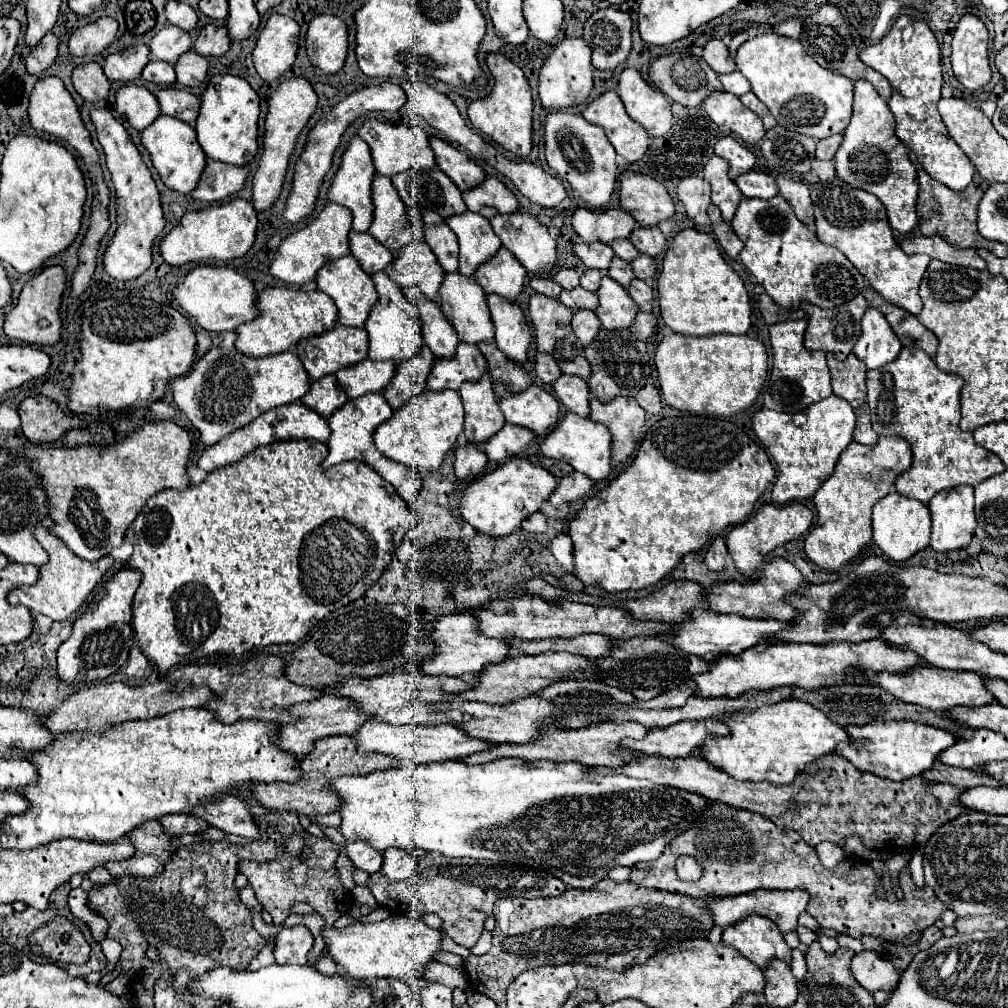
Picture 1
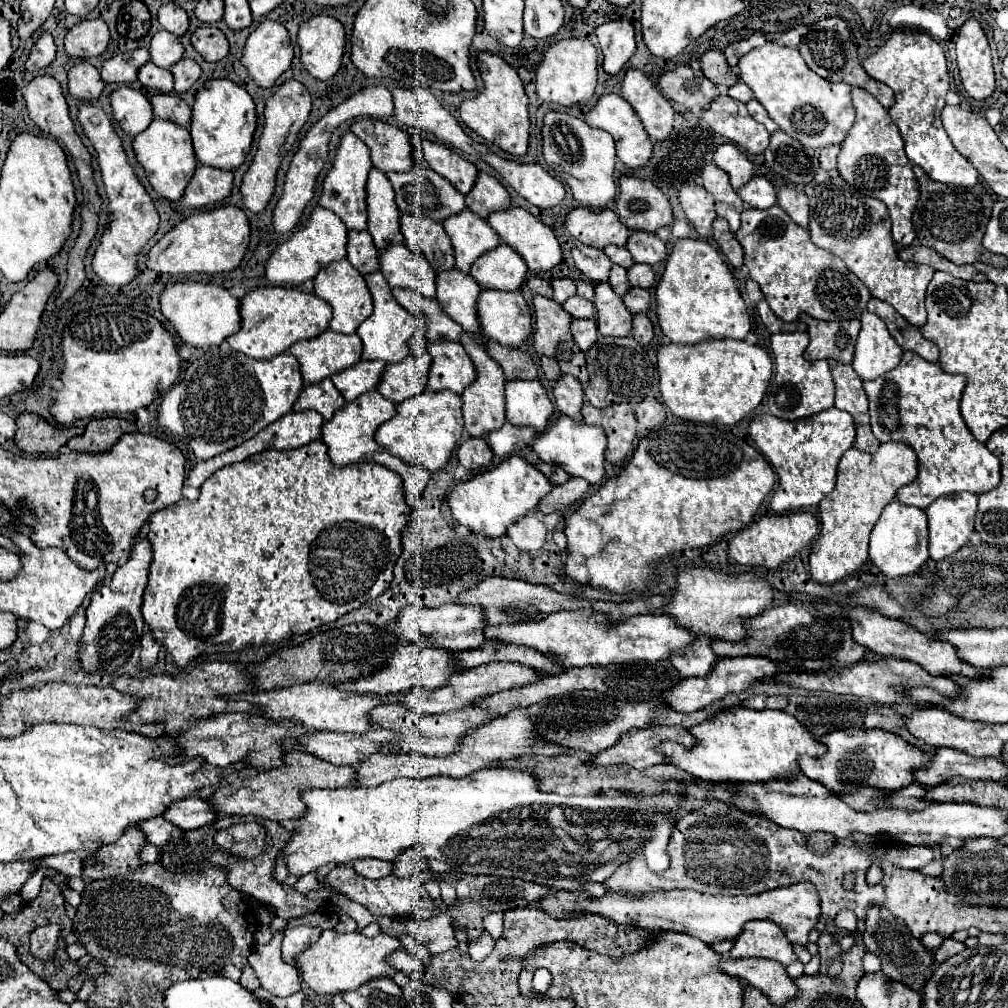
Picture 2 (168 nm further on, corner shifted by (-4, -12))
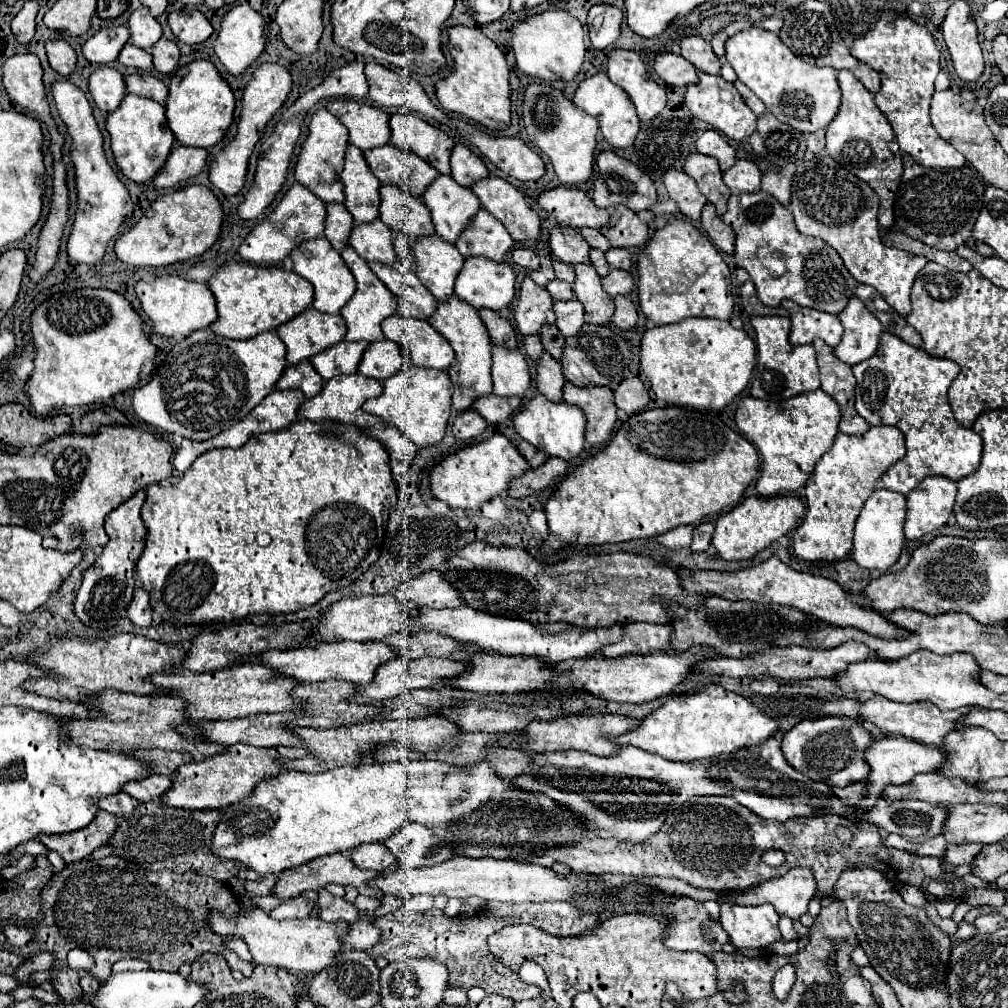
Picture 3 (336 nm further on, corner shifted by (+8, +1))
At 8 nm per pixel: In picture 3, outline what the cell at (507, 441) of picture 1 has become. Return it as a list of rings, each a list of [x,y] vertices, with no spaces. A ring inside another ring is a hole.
[[[489,394],[485,398],[479,398],[473,404],[473,410],[481,414],[491,426],[505,422],[521,408],[521,398],[497,398],[495,394]]]

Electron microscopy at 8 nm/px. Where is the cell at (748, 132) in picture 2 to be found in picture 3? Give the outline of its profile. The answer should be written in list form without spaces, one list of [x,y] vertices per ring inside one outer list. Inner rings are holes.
[[[699,72],[699,84],[689,86],[685,92],[685,104],[699,120],[709,122],[717,132],[723,132],[731,140],[743,140],[755,132],[757,116],[741,100],[737,88],[731,82],[725,82],[721,76],[711,76],[711,74]]]

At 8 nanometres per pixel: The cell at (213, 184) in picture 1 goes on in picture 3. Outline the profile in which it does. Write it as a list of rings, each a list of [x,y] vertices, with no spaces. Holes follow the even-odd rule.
[[[175,146],[169,154],[169,160],[155,176],[153,184],[159,188],[175,188],[181,182],[197,176],[205,168],[205,164],[207,164],[207,150]]]

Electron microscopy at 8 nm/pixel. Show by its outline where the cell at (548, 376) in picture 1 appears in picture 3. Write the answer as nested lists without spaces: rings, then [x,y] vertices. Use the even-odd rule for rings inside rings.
[[[527,336],[527,338],[525,338],[525,352],[527,352],[533,360],[539,360],[541,354],[543,354],[541,338],[539,338],[539,336]]]

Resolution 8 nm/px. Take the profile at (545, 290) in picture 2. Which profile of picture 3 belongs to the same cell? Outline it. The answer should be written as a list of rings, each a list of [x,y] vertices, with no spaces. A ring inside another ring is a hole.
[[[525,248],[513,250],[513,262],[525,270],[537,270],[539,268],[539,256],[531,250],[525,250]]]

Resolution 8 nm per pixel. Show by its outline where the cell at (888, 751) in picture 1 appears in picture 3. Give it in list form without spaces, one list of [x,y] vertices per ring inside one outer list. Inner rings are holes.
[[[829,716],[799,722],[795,728],[785,732],[781,740],[781,750],[793,768],[801,770],[815,782],[825,782],[829,786],[847,786],[867,780],[869,764],[865,760],[865,750],[871,744],[873,736],[857,720]]]

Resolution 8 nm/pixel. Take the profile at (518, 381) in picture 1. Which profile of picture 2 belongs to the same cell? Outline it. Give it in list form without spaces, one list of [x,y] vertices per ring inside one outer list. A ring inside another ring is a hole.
[[[487,341],[487,351],[503,367],[505,379],[535,379],[537,377],[535,363],[521,349],[509,349],[509,347],[501,347],[501,343]]]

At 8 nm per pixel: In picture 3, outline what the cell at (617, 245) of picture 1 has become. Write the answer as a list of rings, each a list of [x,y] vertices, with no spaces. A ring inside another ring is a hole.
[[[581,228],[581,236],[589,242],[591,248],[597,248],[597,250],[601,250],[601,252],[611,250],[609,240],[607,240],[599,230],[595,230],[595,228]]]

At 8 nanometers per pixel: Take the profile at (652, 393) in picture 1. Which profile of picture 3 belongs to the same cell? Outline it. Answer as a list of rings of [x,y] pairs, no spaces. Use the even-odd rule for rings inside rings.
[[[629,378],[621,382],[621,386],[615,390],[615,404],[619,410],[627,414],[643,412],[647,402],[649,402],[649,392],[639,378]]]

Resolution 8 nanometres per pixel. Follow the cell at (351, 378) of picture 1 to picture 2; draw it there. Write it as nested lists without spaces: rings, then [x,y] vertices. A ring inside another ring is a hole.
[[[361,359],[353,367],[347,367],[345,371],[331,375],[331,381],[337,387],[337,391],[343,395],[345,401],[353,401],[359,395],[373,391],[379,385],[383,369],[385,369],[385,363],[381,363],[379,359],[375,361]]]

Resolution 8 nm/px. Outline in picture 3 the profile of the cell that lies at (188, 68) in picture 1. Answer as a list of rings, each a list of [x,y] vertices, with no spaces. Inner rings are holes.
[[[163,38],[151,48],[151,54],[153,54],[155,70],[159,74],[171,74],[177,68],[177,62],[181,58],[177,44],[169,42],[169,40],[163,40]]]

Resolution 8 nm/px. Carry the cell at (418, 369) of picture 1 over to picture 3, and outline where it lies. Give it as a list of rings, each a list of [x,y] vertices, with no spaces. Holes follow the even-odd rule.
[[[381,340],[369,344],[359,364],[359,372],[367,378],[383,382],[385,378],[395,376],[399,370],[403,370],[403,366],[405,358],[401,356],[399,344],[391,340]]]

